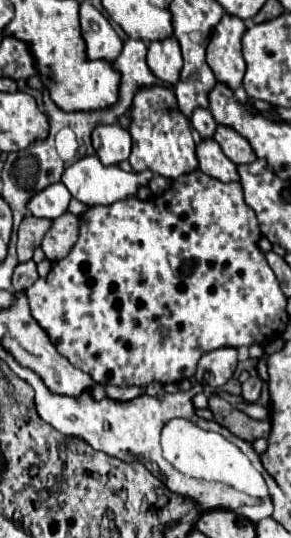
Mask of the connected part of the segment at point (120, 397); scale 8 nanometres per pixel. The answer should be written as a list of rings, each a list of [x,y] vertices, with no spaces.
[[[105,385],[103,391],[105,391],[105,395],[107,395],[109,399],[119,401],[119,403],[127,403],[127,401],[131,401],[131,399],[135,399],[135,397],[141,397],[141,395],[145,393],[143,387],[135,387],[135,385],[131,385],[131,387],[113,387],[113,385]]]

